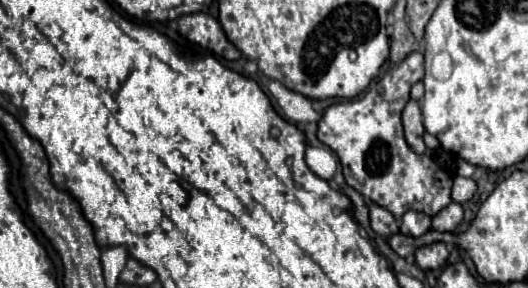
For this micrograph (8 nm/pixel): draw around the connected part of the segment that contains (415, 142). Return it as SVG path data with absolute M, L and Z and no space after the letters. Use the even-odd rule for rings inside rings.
M409 101L403 109L403 127L405 127L405 141L415 153L425 153L427 147L423 143L423 115L417 101Z

